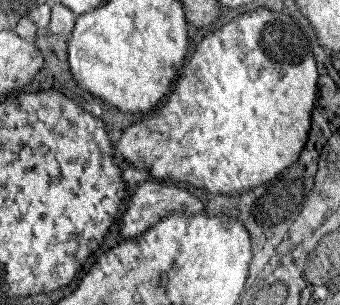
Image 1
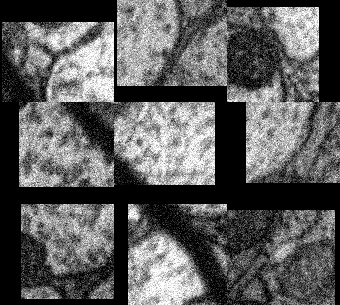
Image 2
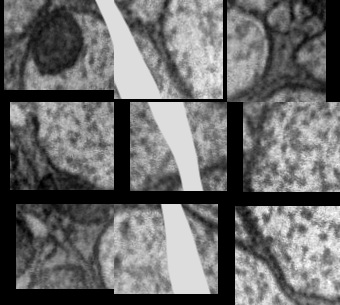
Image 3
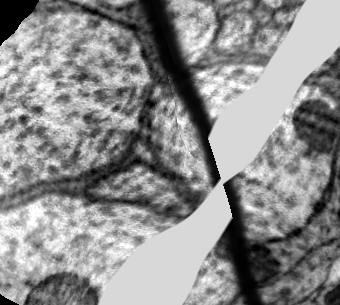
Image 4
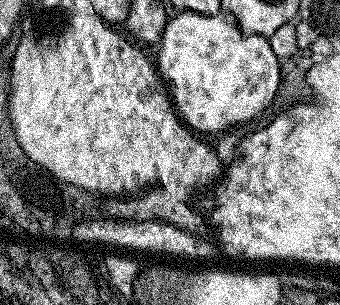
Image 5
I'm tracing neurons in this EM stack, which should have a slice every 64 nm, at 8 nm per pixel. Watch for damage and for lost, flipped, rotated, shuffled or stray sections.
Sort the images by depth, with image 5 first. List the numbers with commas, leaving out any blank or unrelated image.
5, 4, 1, 2, 3

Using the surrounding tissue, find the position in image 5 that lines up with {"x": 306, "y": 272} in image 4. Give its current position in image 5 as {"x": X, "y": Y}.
{"x": 2, "y": 174}

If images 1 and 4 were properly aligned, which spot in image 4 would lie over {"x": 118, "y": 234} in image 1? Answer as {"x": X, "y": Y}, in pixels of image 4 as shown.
{"x": 77, "y": 185}

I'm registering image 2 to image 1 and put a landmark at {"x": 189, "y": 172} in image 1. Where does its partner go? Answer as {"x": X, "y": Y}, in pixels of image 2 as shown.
{"x": 147, "y": 174}

